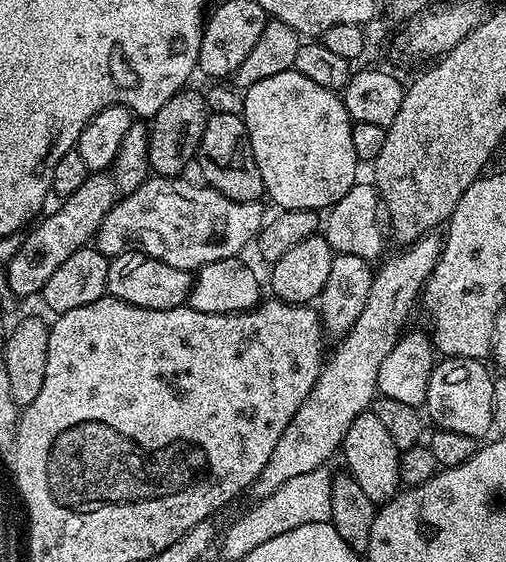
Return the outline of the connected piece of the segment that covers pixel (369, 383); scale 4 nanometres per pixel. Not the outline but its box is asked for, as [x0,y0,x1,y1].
[251,232,442,498]

